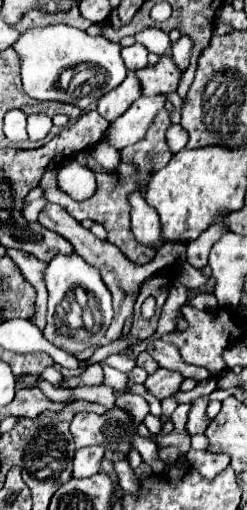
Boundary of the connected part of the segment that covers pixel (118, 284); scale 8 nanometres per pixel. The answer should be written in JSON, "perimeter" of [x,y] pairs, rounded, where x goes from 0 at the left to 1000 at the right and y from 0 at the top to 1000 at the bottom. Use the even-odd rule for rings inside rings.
{"perimeter":[[[190,398],[190,402],[174,406],[174,414],[158,418],[158,437],[166,437],[174,445],[190,445],[190,449],[239,457],[239,461],[255,461],[255,465],[296,480],[296,488],[304,488],[304,496],[312,496],[320,504],[336,504],[360,520],[377,520],[377,524],[393,524],[393,527],[409,531],[417,555],[425,555],[433,567],[457,575],[457,606],[466,606],[466,622],[457,622],[441,645],[433,645],[433,657],[425,657],[441,669],[457,669],[457,665],[474,665],[474,661],[490,657],[506,629],[538,618],[538,602],[547,602],[547,590],[555,590],[555,582],[563,582],[563,563],[571,563],[571,555],[579,555],[603,539],[636,535],[644,527],[676,524],[676,520],[709,520],[709,516],[749,512],[749,484],[757,484],[757,480],[749,480],[749,476],[676,476],[676,480],[660,480],[660,484],[636,492],[636,500],[628,500],[628,508],[611,508],[611,516],[587,516],[587,520],[514,516],[514,508],[498,508],[498,496],[490,496],[457,476],[401,473],[360,449],[344,449],[344,445],[336,445],[312,429],[296,429],[247,402],[223,402],[223,398]]]}

